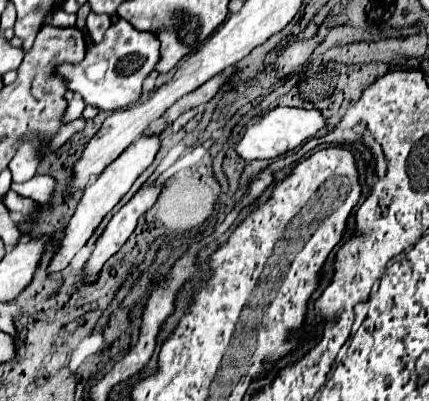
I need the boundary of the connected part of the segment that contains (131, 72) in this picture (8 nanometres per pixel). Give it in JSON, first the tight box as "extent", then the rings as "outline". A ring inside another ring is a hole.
{"extent":[54,20,160,110],"outline":[[[118,20],[112,24],[100,44],[88,42],[86,56],[78,64],[58,64],[54,72],[64,80],[66,88],[98,110],[118,110],[136,102],[142,94],[144,78],[158,62],[160,42],[152,32],[138,32],[130,22]],[[98,60],[106,60],[106,68],[98,68]]]}

